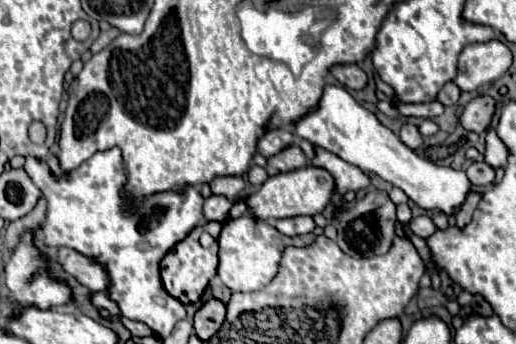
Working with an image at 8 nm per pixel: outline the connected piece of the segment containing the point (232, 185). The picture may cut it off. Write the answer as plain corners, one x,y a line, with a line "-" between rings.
217,177
217,181
213,181
211,187
211,193
213,195
221,195
221,197
227,197
229,201
235,199
235,195
245,187
243,179
241,177

